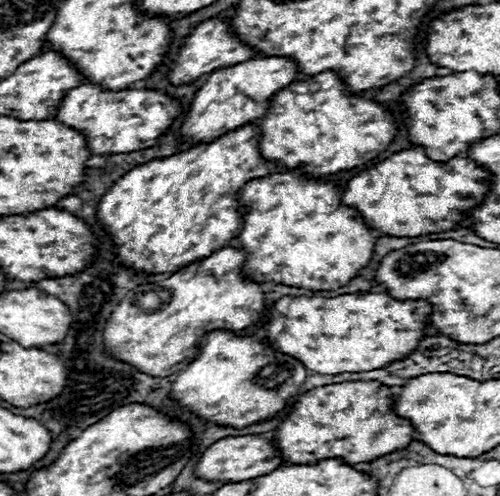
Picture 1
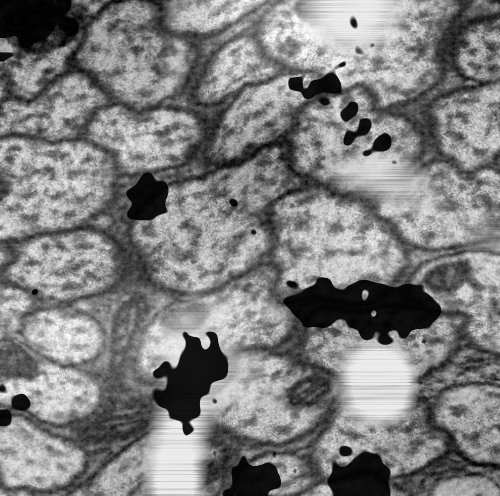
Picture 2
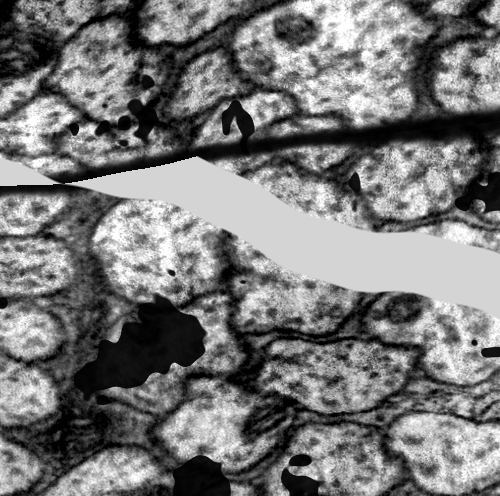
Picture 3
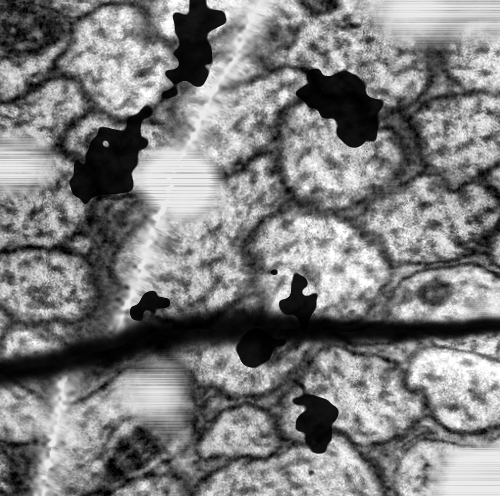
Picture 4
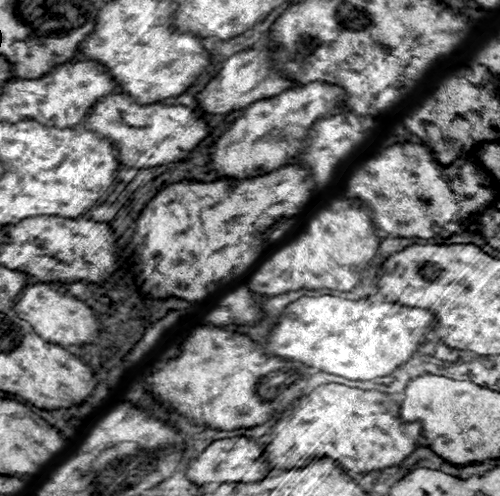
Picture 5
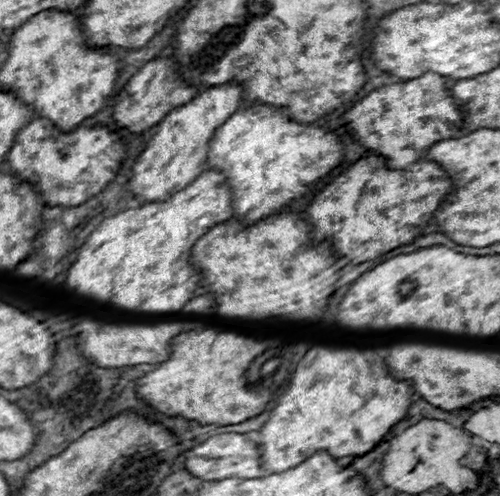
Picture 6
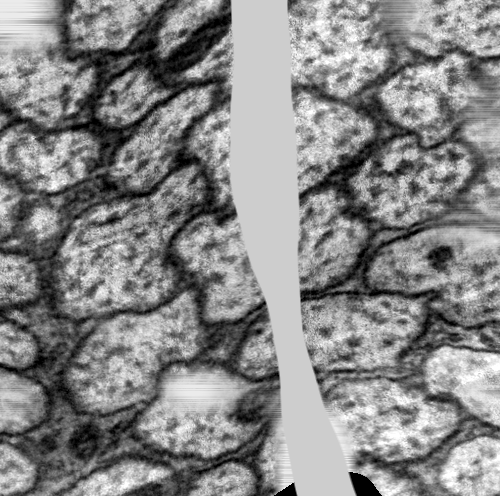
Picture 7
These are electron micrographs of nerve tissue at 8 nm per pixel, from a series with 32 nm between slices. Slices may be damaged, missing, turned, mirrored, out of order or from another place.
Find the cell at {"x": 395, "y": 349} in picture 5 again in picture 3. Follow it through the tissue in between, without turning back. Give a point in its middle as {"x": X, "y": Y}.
{"x": 331, "y": 378}

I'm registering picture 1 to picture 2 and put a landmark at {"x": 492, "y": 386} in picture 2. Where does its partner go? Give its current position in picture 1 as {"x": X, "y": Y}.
{"x": 453, "y": 374}

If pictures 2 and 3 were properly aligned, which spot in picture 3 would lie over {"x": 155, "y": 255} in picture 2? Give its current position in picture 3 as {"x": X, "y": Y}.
{"x": 117, "y": 263}

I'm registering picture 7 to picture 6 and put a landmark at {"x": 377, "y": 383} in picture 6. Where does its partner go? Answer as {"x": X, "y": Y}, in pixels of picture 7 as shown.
{"x": 424, "y": 402}

